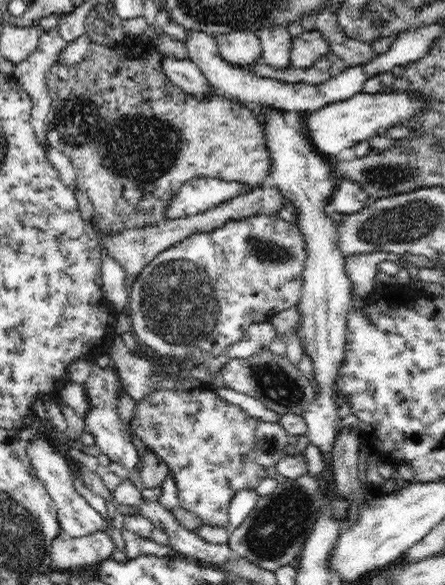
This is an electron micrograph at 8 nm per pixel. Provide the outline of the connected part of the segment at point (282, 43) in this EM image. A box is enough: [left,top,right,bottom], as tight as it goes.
[256,27,293,69]

